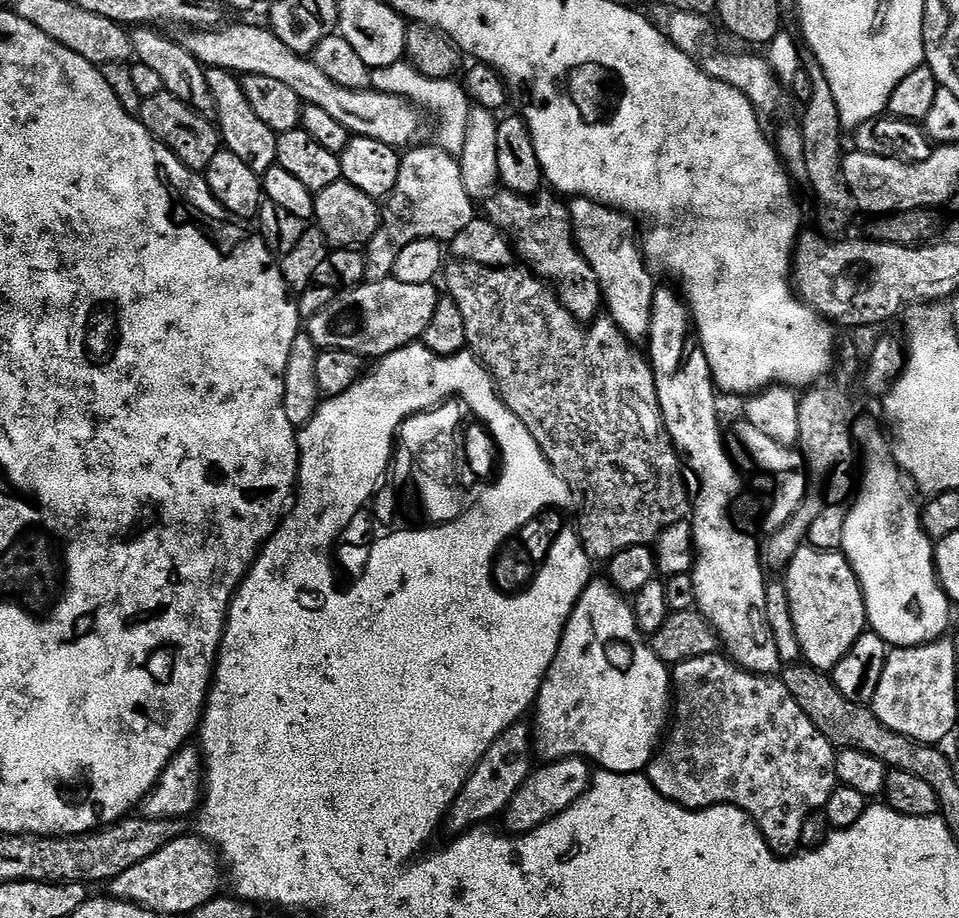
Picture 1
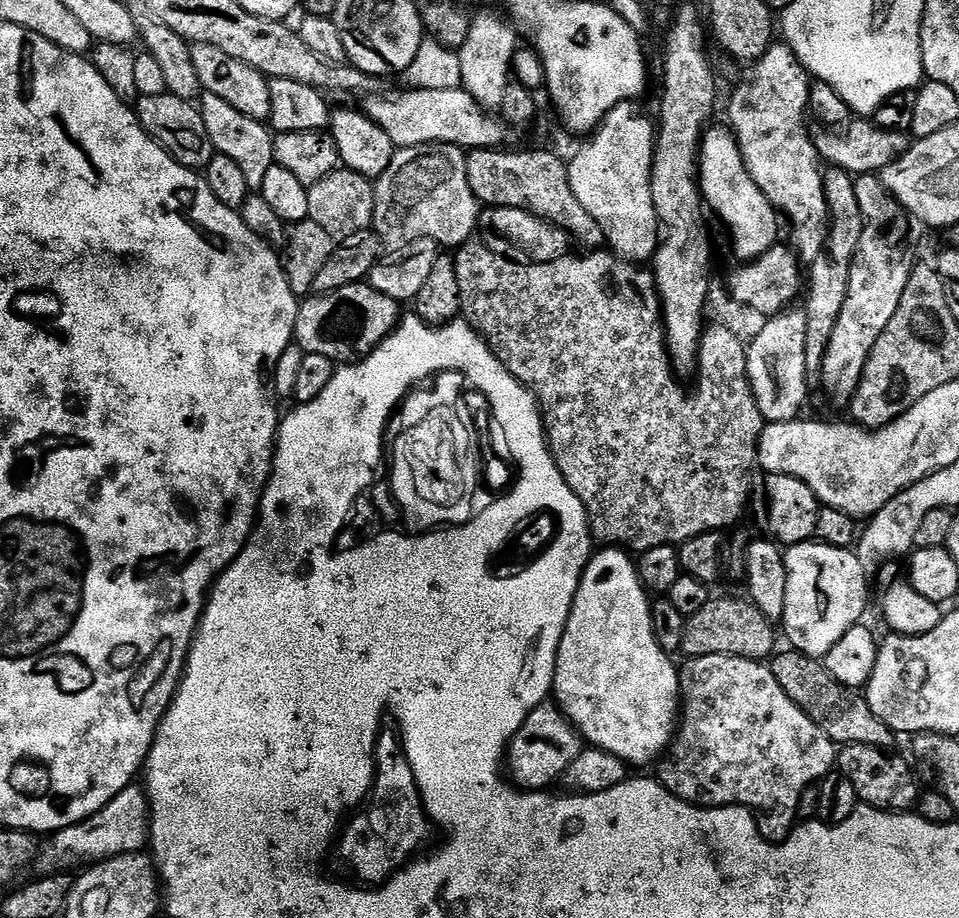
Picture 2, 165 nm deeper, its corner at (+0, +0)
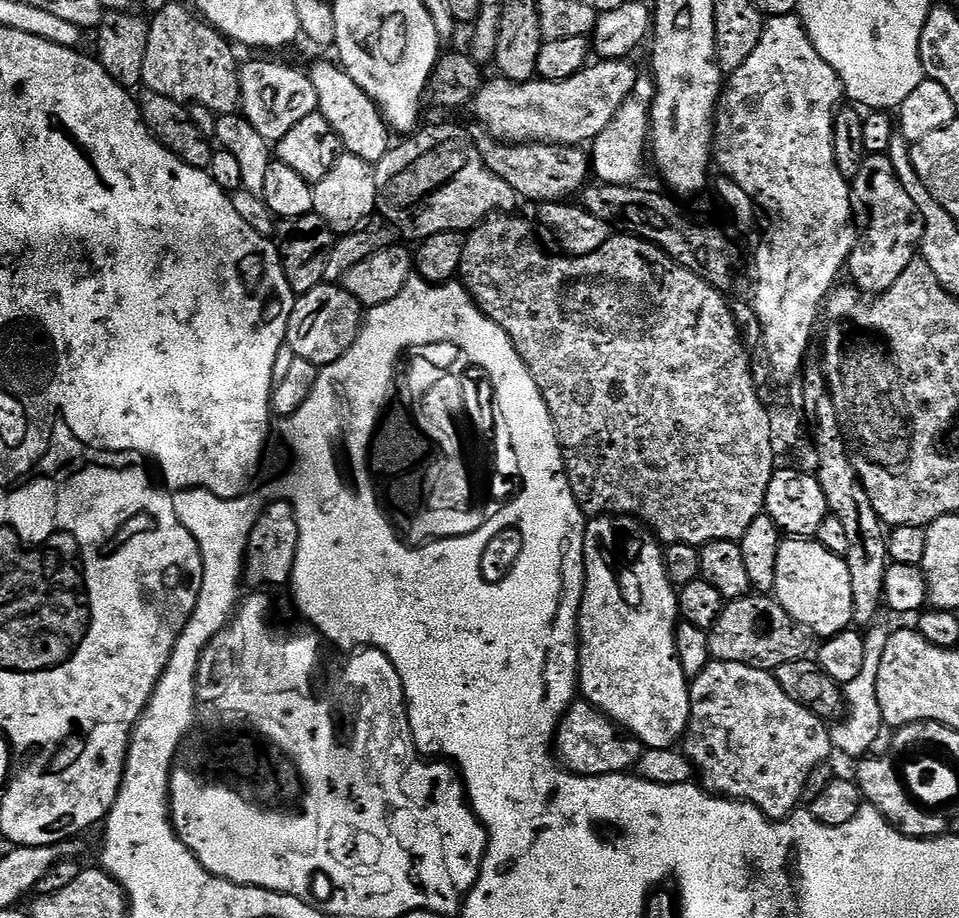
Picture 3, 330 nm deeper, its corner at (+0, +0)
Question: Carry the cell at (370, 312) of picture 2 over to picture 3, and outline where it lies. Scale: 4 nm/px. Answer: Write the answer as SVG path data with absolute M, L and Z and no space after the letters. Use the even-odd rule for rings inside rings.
M319 282L305 296L297 299L288 323L287 347L297 358L323 366L337 363L348 355L350 346L358 338L366 315L365 309L343 286L336 282Z

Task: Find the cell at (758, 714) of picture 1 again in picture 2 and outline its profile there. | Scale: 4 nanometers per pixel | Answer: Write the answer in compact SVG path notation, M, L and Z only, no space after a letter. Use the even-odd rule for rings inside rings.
M698 656L687 663L679 669L682 715L678 731L658 764L660 783L687 804L747 808L755 813L756 827L765 840L787 840L798 820L796 811L802 790L813 787L837 767L837 745L778 686L778 678L774 678L767 663L737 656Z

